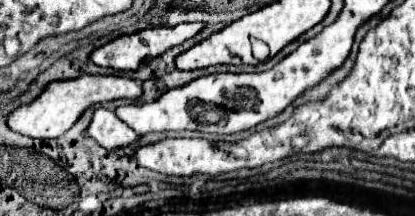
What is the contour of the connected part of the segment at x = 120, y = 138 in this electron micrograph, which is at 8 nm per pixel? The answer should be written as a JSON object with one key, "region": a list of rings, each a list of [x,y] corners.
{"region":[[[103,107],[95,109],[93,119],[87,127],[87,135],[93,137],[105,149],[117,149],[123,145],[131,145],[139,137],[137,133],[133,133],[133,129],[129,129],[123,121],[119,121],[113,111],[103,109]]]}

